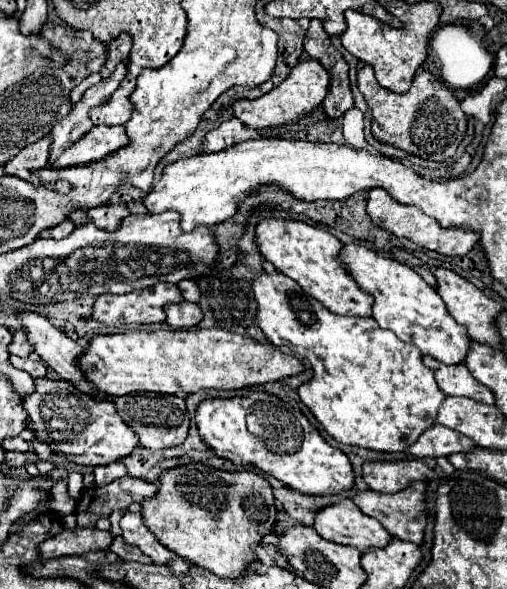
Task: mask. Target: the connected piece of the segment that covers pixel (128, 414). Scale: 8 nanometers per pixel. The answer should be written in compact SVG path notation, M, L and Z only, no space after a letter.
M153 392L125 394L125 396L115 398L115 406L117 406L117 412L123 418L123 422L135 430L139 444L147 450L179 446L179 444L183 444L183 440L187 436L189 414L187 414L183 398L179 398L179 396L155 396Z

